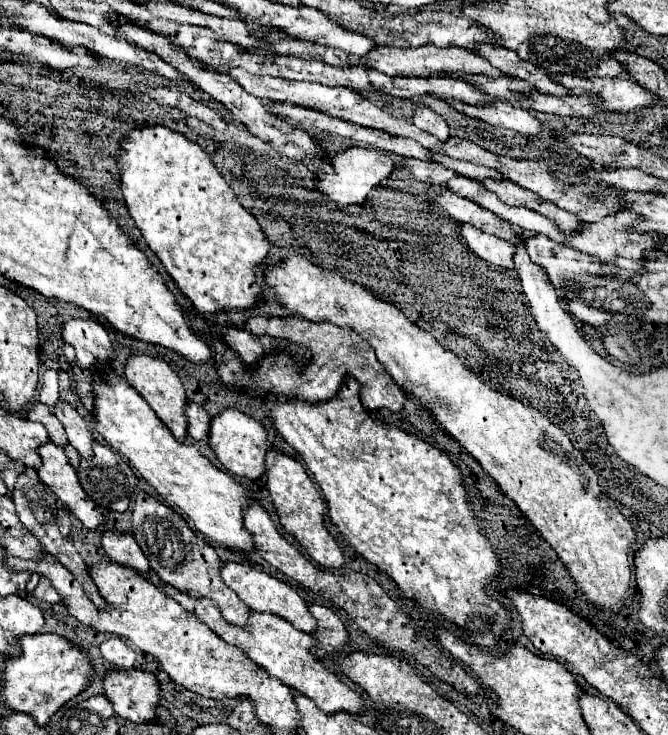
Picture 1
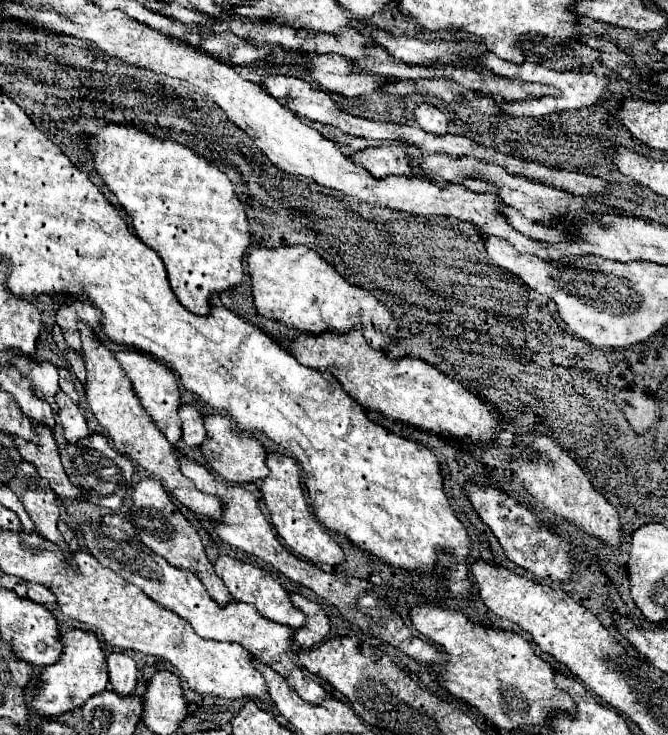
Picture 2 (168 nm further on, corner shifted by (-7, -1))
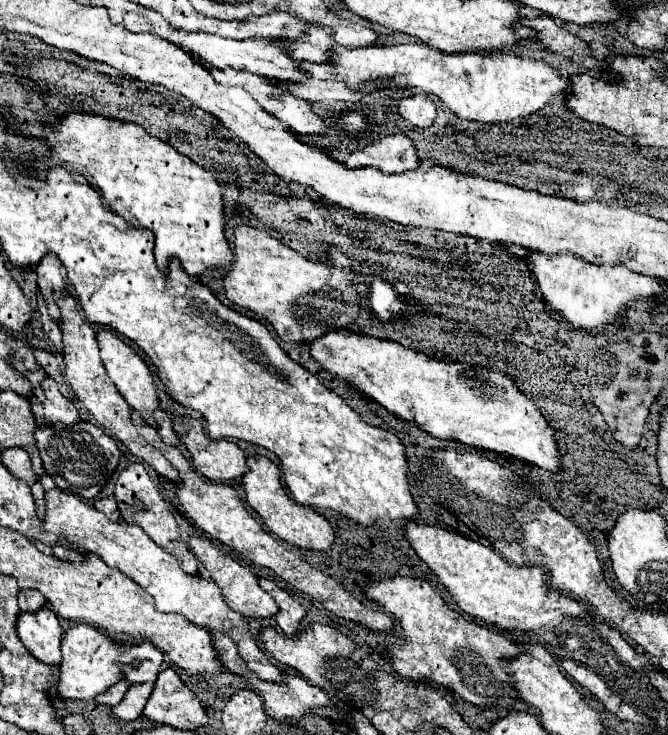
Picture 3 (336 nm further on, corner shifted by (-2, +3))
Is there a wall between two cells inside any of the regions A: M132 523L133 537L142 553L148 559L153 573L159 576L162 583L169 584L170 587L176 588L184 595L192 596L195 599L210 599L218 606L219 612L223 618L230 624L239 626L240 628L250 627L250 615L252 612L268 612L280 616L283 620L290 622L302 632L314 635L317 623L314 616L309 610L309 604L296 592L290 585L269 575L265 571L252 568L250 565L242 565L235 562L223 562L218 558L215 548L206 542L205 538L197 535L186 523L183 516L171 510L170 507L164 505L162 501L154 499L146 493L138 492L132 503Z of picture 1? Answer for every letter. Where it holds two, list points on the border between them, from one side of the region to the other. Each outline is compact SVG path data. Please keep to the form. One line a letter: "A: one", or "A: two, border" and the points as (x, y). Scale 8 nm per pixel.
A: two, border (223, 564), (219, 573), (221, 579), (253, 610)

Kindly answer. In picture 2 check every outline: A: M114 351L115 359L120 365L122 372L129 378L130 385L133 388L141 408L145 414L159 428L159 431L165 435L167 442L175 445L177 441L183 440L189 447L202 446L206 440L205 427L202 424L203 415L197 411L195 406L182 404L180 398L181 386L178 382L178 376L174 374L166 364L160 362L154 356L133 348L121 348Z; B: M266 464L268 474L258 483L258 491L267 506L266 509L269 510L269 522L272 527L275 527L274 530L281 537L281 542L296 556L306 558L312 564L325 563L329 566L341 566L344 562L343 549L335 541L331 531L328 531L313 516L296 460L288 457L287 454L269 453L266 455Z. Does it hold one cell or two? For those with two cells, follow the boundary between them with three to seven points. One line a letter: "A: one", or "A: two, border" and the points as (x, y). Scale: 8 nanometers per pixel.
A: two, border (181, 403), (177, 410), (181, 421), (181, 439)
B: one

